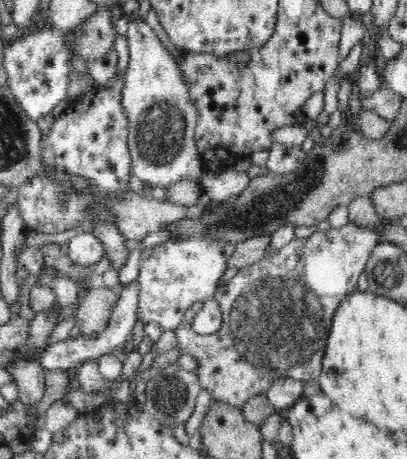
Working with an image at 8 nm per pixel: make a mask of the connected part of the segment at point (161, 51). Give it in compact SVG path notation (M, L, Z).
M144 20L130 22L125 38L129 46L129 63L125 70L124 86L119 89L129 124L127 143L131 153L131 171L152 187L167 188L188 178L198 179L203 168L195 141L198 113L195 105L191 104L188 82L184 81L182 68Z

